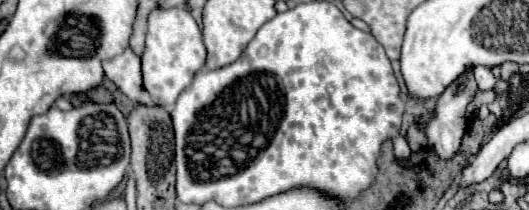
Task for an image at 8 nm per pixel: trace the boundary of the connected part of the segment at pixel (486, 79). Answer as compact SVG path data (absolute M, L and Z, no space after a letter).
M477 66L473 69L474 77L480 91L488 91L494 88L497 79L491 70L483 66Z

